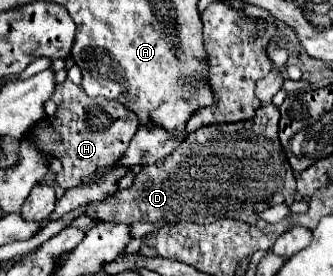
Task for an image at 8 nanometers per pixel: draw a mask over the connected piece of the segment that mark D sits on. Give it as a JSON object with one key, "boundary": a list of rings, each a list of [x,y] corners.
{"boundary":[[[274,103],[262,105],[256,111],[256,117],[246,123],[226,123],[226,125],[204,125],[196,129],[194,133],[188,133],[186,139],[166,157],[152,165],[142,165],[140,171],[134,175],[134,183],[120,189],[114,197],[92,203],[84,211],[92,221],[104,221],[104,223],[124,223],[130,225],[134,221],[142,223],[180,223],[180,221],[192,221],[192,223],[214,223],[218,219],[240,219],[244,223],[254,225],[258,221],[258,213],[254,207],[258,203],[268,201],[274,193],[280,193],[284,201],[290,205],[294,201],[296,193],[296,181],[292,167],[288,167],[286,155],[278,141],[278,107]]]}

